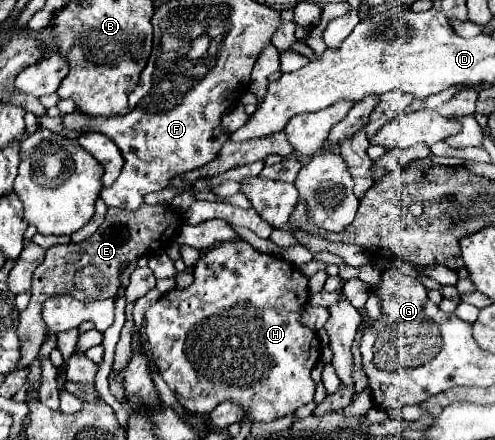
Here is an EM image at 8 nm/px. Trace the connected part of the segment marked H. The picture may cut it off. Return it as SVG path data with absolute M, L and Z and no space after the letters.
M234 240L234 242L222 242L218 244L216 248L210 248L208 252L204 252L200 256L200 260L196 262L196 268L194 268L194 284L190 284L188 288L184 290L170 290L166 292L154 306L150 306L145 312L144 322L144 334L148 336L148 346L150 346L150 354L152 354L152 360L154 364L158 366L158 372L160 376L164 378L164 382L178 394L178 402L188 408L190 412L194 414L200 414L200 416L206 416L210 410L214 410L220 402L234 402L238 404L240 408L244 408L244 418L242 422L250 422L250 424L256 424L256 422L272 422L276 418L282 418L282 416L288 416L292 414L296 408L308 404L314 400L314 388L316 384L312 382L310 378L310 370L318 364L320 360L320 354L318 354L318 334L304 326L300 322L300 314L304 310L304 304L308 304L308 298L310 298L310 288L308 288L308 276L302 274L296 266L292 266L290 262L286 262L284 258L278 258L274 254L266 254L266 252L260 252L256 250L252 244L248 244L246 240Z

